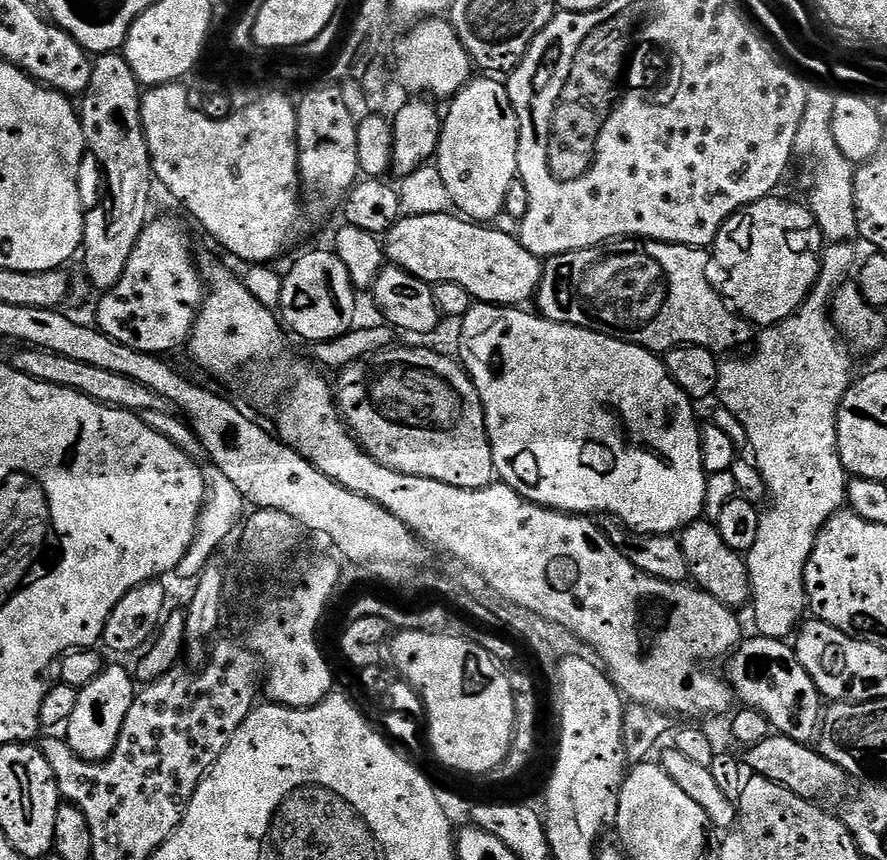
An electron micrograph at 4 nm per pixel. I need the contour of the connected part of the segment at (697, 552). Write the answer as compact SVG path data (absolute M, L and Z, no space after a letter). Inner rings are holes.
M707 518L695 520L679 533L678 539L682 546L682 554L686 554L688 574L695 587L701 592L709 592L711 596L718 598L718 602L733 610L740 610L744 603L744 607L749 603L752 587L745 557L730 550L730 546L722 542L722 534L716 529L713 521Z

